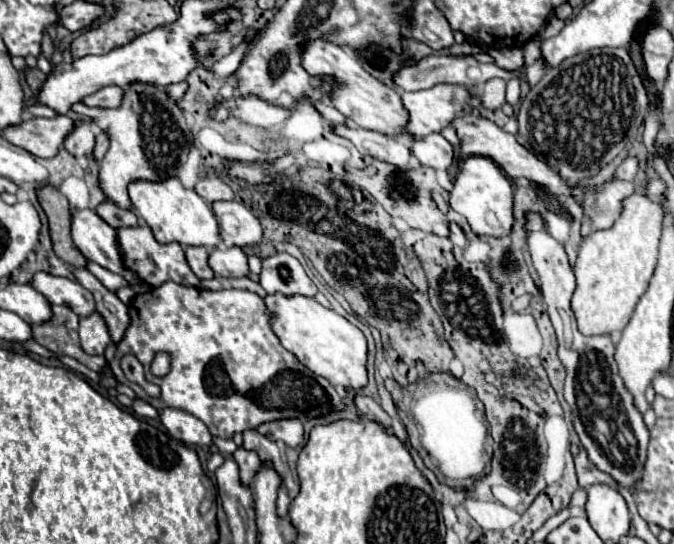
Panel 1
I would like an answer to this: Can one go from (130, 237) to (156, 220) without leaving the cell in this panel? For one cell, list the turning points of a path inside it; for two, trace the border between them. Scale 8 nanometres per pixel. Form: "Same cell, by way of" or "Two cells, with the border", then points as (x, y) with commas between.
Two cells, with the border (141, 222), (147, 223), (147, 226), (151, 228), (157, 242), (164, 245), (177, 243), (184, 247)

